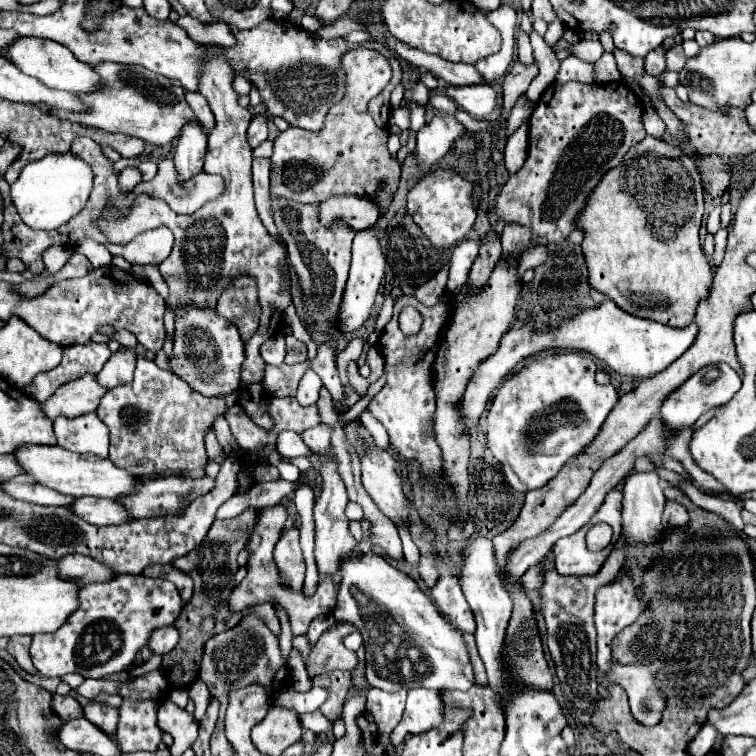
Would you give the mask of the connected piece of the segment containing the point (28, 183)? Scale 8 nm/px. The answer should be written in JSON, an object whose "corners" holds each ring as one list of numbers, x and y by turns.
{"corners":[[53,152,27,164,21,170,21,178,9,186,9,196,19,216,29,228,35,230,57,230,67,224,73,216,77,216,93,190,93,172,91,166,75,156,75,152]]}

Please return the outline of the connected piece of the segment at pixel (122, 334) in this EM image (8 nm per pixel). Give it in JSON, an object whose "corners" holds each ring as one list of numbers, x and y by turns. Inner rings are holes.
{"corners":[[117,330,117,332,113,332,113,334,109,334,111,338,115,338,123,348,127,348,127,350,135,350,137,348,137,338,131,334,131,332,127,332,127,330]]}

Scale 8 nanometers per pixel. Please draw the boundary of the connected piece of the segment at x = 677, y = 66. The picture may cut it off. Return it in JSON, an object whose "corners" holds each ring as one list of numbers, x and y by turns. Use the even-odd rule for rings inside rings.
{"corners":[[673,46,673,48,667,50,665,58,667,58,667,70,675,70,675,72,679,72,679,70,683,68,687,56,683,54,683,48,681,48,681,46]]}

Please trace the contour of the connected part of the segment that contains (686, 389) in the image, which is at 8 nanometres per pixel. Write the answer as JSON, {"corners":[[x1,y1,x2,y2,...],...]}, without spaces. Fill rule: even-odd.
{"corners":[[721,362,721,364,709,364,705,368,701,368,699,372,695,372,687,382,683,382,661,406,661,418,667,424,667,428,681,428,681,426,691,426,695,424,695,420,707,412,709,408,715,406,723,406,727,404,733,394,741,388,741,378,737,376,737,372]]}

